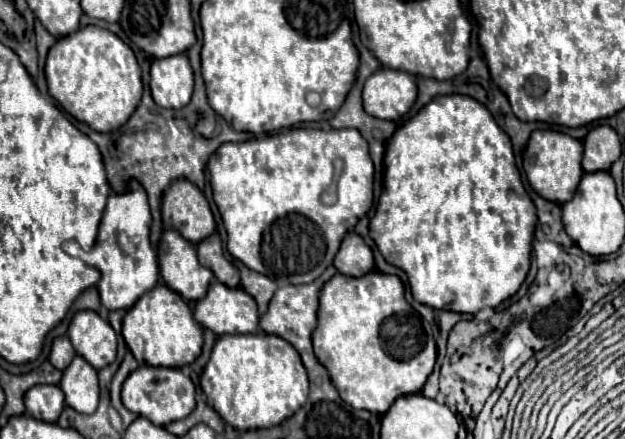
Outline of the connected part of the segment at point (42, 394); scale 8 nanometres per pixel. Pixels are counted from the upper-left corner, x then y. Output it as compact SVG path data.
M33 386L25 392L25 406L33 418L57 422L65 400L59 386Z

